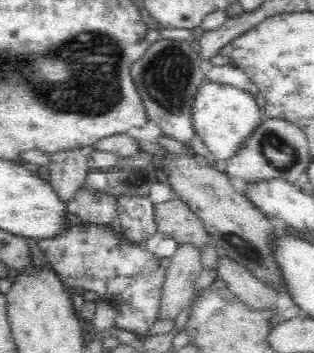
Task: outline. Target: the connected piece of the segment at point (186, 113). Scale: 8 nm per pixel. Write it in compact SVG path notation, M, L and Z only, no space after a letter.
M166 38L151 44L148 51L130 66L130 75L149 120L157 124L164 135L181 142L185 152L195 153L192 140L197 132L192 127L192 104L198 88L209 81L205 70L198 47L191 42Z

